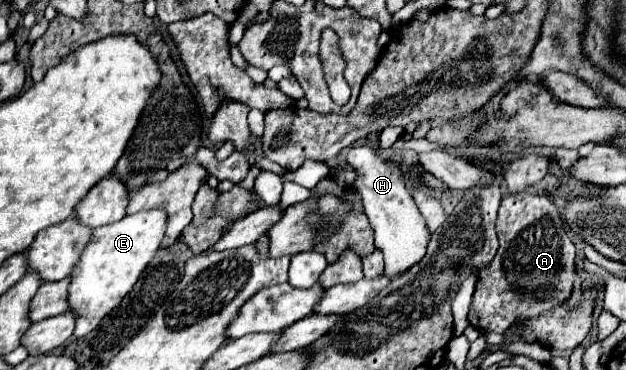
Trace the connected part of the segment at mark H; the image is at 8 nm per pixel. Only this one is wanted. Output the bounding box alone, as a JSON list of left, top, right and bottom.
[347,145,429,277]

